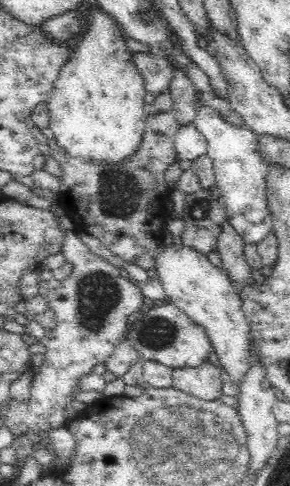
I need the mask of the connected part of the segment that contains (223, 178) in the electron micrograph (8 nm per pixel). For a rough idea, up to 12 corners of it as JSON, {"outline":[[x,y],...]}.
{"outline":[[198,106],[219,203],[245,243],[273,230],[269,170],[246,125]]}

